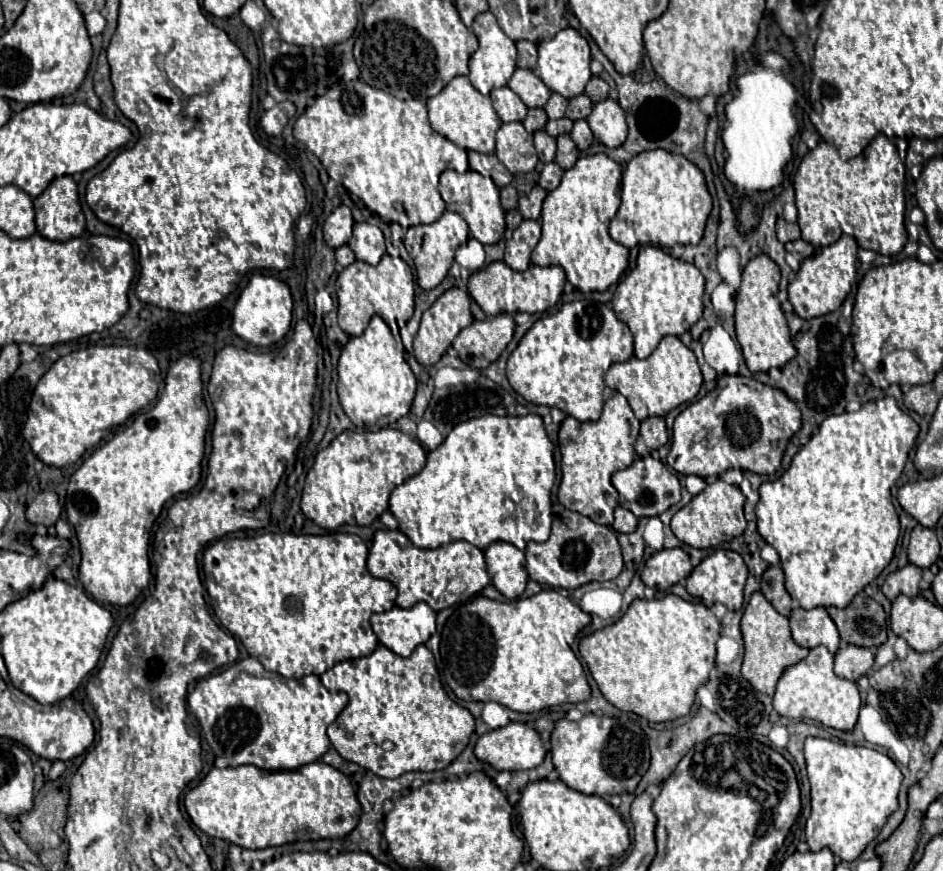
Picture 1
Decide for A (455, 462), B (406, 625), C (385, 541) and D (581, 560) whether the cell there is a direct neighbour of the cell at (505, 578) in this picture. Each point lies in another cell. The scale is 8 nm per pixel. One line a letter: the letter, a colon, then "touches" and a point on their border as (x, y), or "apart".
A: touches (506, 542)
B: apart
C: touches (486, 567)
D: touches (525, 565)

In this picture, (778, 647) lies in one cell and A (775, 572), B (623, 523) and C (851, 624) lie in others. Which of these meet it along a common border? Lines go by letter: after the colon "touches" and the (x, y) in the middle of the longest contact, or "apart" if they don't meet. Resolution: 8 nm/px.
A: touches (772, 605)
B: apart
C: apart

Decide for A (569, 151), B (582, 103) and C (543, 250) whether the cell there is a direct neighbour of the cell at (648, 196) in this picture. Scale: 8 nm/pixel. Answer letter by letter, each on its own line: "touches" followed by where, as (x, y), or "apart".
A: apart
B: apart
C: touches (616, 213)

